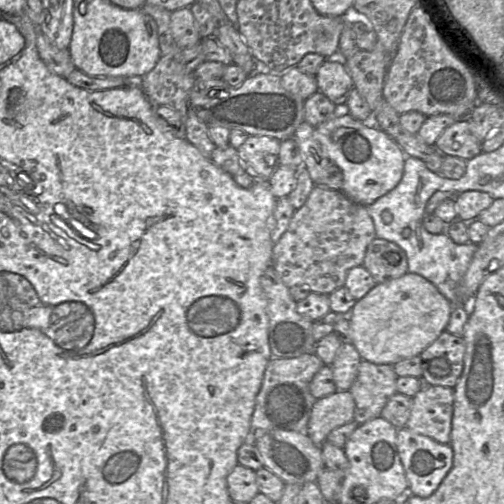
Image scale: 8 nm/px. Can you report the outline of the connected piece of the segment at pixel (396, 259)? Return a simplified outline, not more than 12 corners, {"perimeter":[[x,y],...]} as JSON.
{"perimeter":[[375,238],[363,267],[377,284],[408,273],[406,252]]}

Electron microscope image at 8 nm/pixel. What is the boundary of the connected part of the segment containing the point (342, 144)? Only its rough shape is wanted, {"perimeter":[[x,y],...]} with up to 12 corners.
{"perimeter":[[371,122],[315,128],[341,191],[365,207],[401,181],[406,155]]}

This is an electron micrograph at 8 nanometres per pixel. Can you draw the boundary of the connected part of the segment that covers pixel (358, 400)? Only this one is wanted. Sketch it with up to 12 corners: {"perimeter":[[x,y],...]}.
{"perimeter":[[362,359],[349,389],[360,425],[397,393],[392,365]]}

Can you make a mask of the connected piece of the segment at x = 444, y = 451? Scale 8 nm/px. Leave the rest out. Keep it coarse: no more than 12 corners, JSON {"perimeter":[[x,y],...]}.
{"perimeter":[[406,427],[397,449],[408,493],[438,489],[453,465],[450,444]]}

